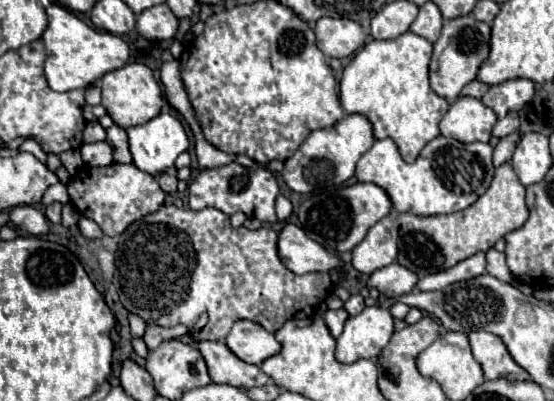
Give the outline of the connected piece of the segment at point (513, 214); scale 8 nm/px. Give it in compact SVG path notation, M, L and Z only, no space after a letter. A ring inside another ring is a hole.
M501 164L495 170L489 190L463 212L443 216L415 216L399 214L399 256L397 262L415 274L433 274L455 266L457 262L493 248L507 232L525 224L529 210L525 206L525 186L519 182L511 164Z

